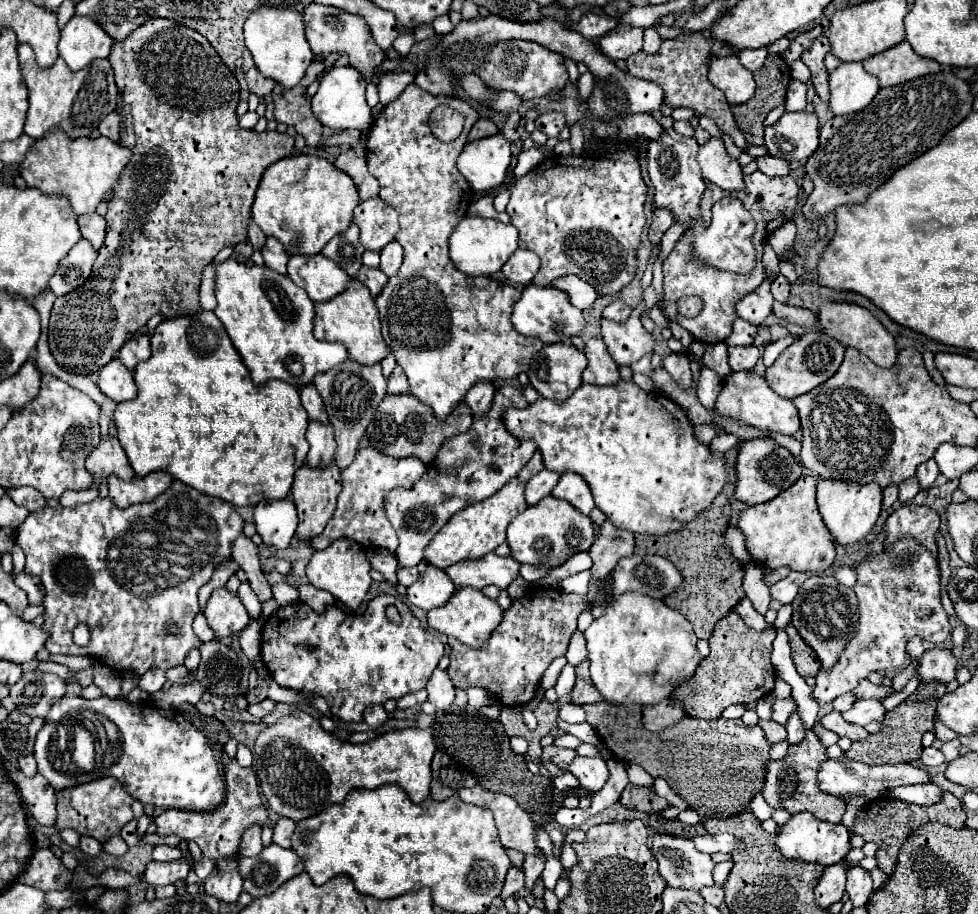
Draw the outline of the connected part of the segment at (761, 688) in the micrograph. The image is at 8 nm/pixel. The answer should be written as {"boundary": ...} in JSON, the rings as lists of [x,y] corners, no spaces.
{"boundary":[[[736,610],[728,612],[724,618],[716,622],[714,634],[710,642],[710,654],[700,662],[694,676],[682,682],[674,692],[672,700],[678,700],[686,714],[694,718],[718,718],[732,704],[748,704],[766,696],[774,688],[774,666],[770,662],[772,642],[776,638],[776,630],[752,630],[744,624]]]}

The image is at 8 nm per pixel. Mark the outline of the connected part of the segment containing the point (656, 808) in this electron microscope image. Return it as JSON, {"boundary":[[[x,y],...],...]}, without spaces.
{"boundary":[[[628,784],[620,796],[620,804],[630,808],[630,810],[638,810],[638,812],[646,812],[646,814],[654,814],[654,812],[662,812],[666,810],[670,804],[656,796],[652,790],[648,788],[638,788]]]}

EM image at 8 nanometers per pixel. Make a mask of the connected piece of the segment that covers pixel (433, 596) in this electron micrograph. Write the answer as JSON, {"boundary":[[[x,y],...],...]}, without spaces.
{"boundary":[[[428,564],[428,568],[420,574],[420,578],[406,588],[406,596],[414,606],[428,612],[432,608],[444,606],[450,600],[450,596],[454,594],[450,582],[452,580],[448,580],[444,570]]]}

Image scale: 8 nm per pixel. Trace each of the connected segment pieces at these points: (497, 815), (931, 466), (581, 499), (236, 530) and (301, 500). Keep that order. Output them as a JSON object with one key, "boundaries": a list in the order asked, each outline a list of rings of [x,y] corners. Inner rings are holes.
{"boundaries":[[[[482,786],[462,788],[458,796],[468,804],[488,808],[494,814],[494,822],[504,848],[516,848],[524,854],[542,854],[534,840],[538,830],[536,824],[510,796],[484,790]]],[[[934,458],[926,460],[924,464],[920,464],[916,476],[918,476],[918,480],[920,480],[920,488],[922,488],[922,490],[928,490],[928,488],[934,484],[936,476],[938,476],[938,466],[936,466]]],[[[564,472],[560,476],[558,484],[552,490],[552,496],[568,500],[572,506],[576,506],[586,516],[594,508],[594,498],[590,494],[586,480],[580,474],[574,474],[574,472]]],[[[174,480],[172,486],[162,492],[156,500],[152,502],[144,502],[144,504],[134,504],[134,506],[128,506],[124,510],[116,508],[110,498],[94,498],[92,502],[88,504],[78,504],[78,506],[72,506],[72,508],[64,508],[64,506],[58,506],[58,508],[50,508],[50,506],[44,506],[42,510],[38,512],[30,512],[28,518],[24,520],[24,524],[18,528],[16,532],[16,544],[22,546],[24,554],[26,554],[26,572],[28,574],[34,574],[38,578],[42,578],[42,586],[44,586],[44,610],[46,610],[46,622],[44,622],[44,630],[50,632],[50,638],[46,642],[46,650],[50,654],[78,654],[78,656],[92,656],[96,660],[100,660],[102,664],[118,670],[118,672],[124,672],[124,670],[132,670],[136,672],[136,676],[142,676],[144,672],[148,672],[150,668],[160,668],[160,670],[170,670],[174,666],[180,666],[184,664],[184,658],[186,654],[192,650],[192,648],[200,648],[202,640],[192,632],[192,622],[194,622],[194,616],[200,612],[200,604],[198,604],[198,590],[210,582],[212,578],[212,572],[216,568],[216,564],[220,564],[222,560],[228,560],[230,558],[230,552],[232,552],[232,544],[234,540],[242,534],[242,526],[244,526],[244,520],[240,518],[240,514],[234,510],[232,504],[228,502],[222,502],[218,498],[210,498],[190,486],[186,486],[184,482],[180,480]],[[168,622],[174,622],[178,624],[180,632],[178,634],[166,634],[166,624]],[[78,624],[86,624],[88,630],[90,630],[90,642],[86,646],[78,646],[74,644],[72,640],[72,632]]],[[[334,460],[324,468],[312,468],[308,464],[302,464],[296,470],[296,478],[294,478],[294,484],[292,484],[292,490],[290,490],[290,498],[294,500],[294,504],[298,508],[300,522],[298,522],[296,536],[302,542],[310,542],[312,538],[316,538],[324,530],[328,520],[332,518],[332,512],[336,510],[336,498],[342,490],[340,482],[342,482],[340,480],[340,468],[336,466]]]]}

